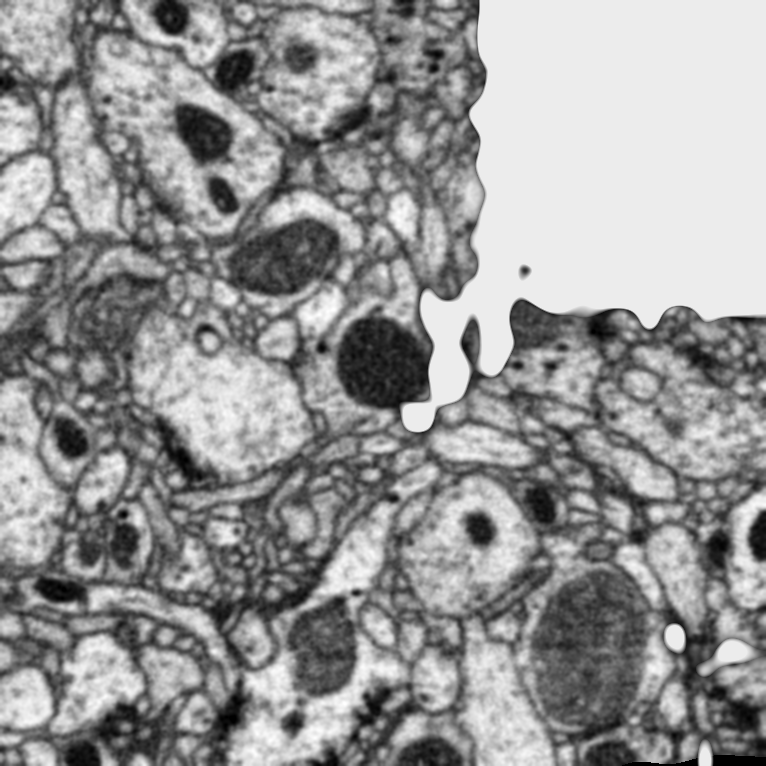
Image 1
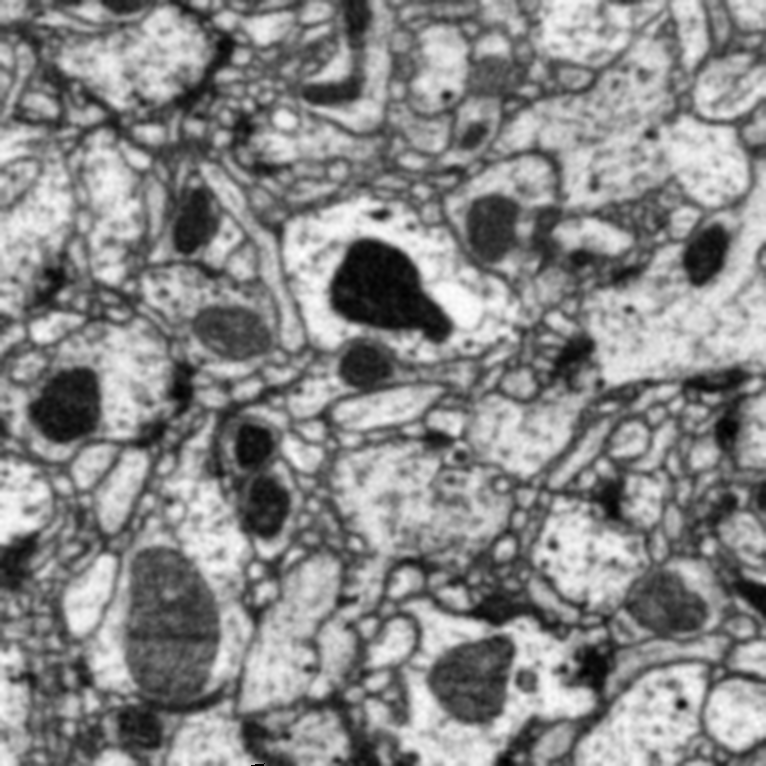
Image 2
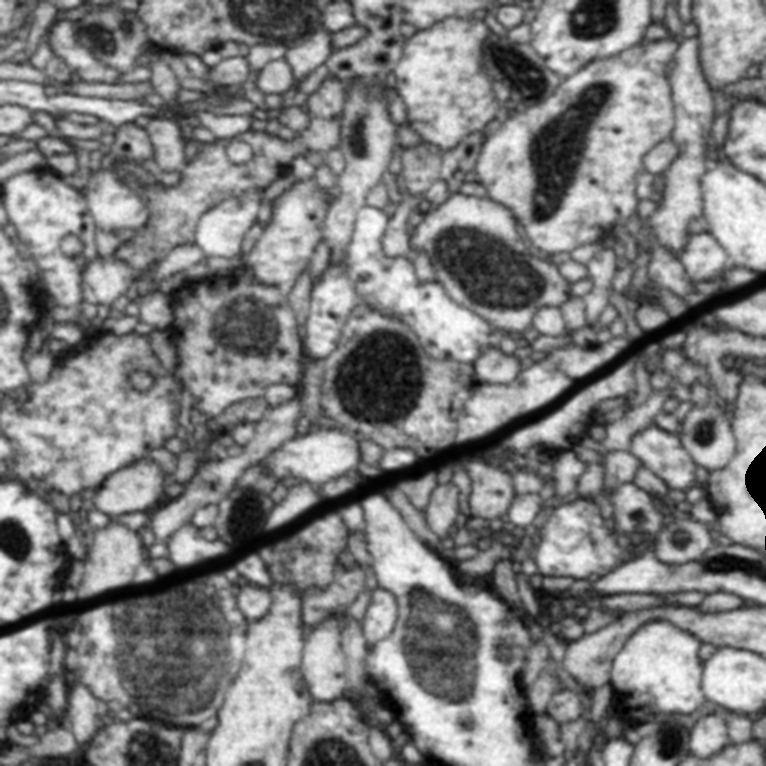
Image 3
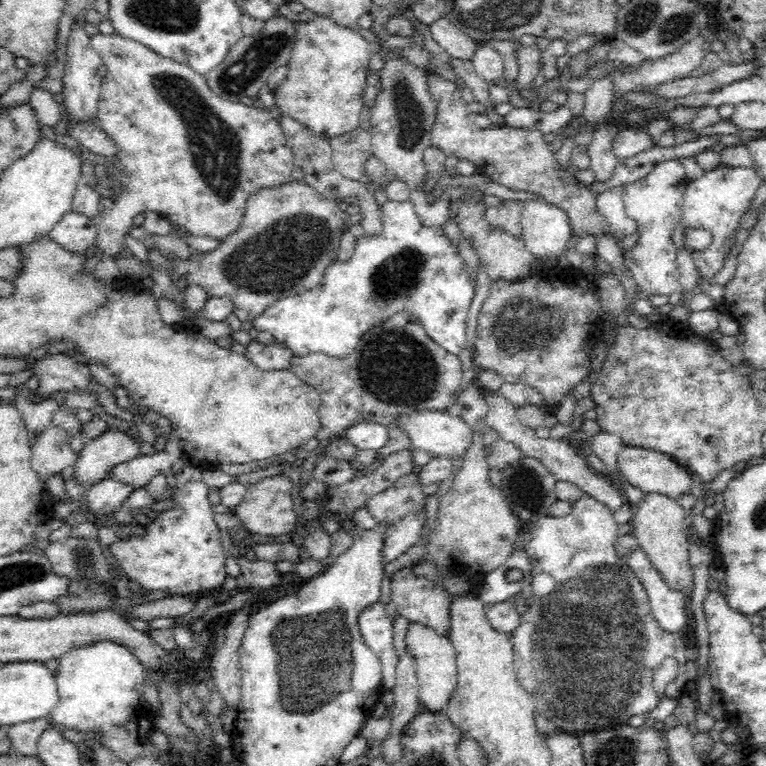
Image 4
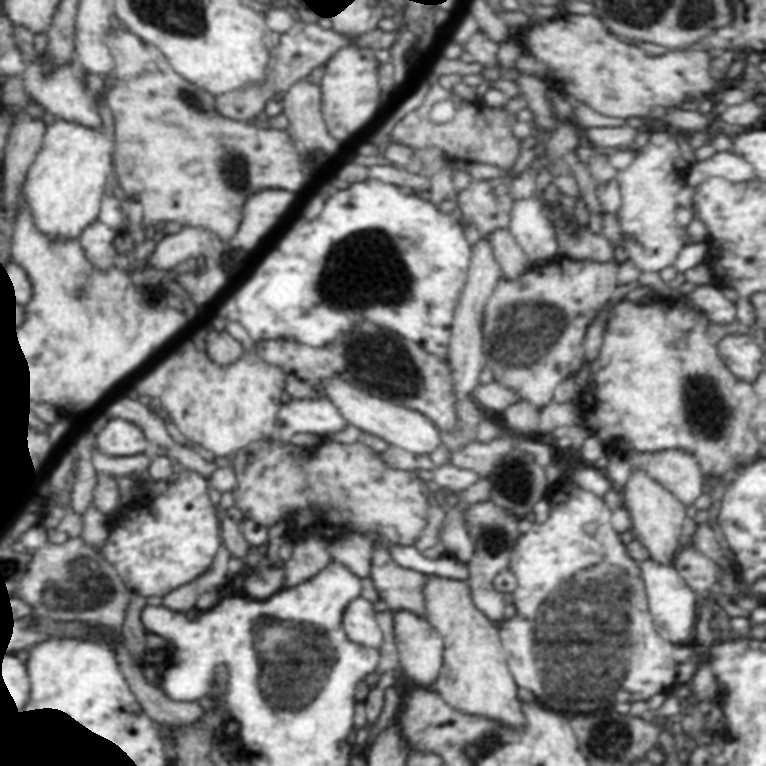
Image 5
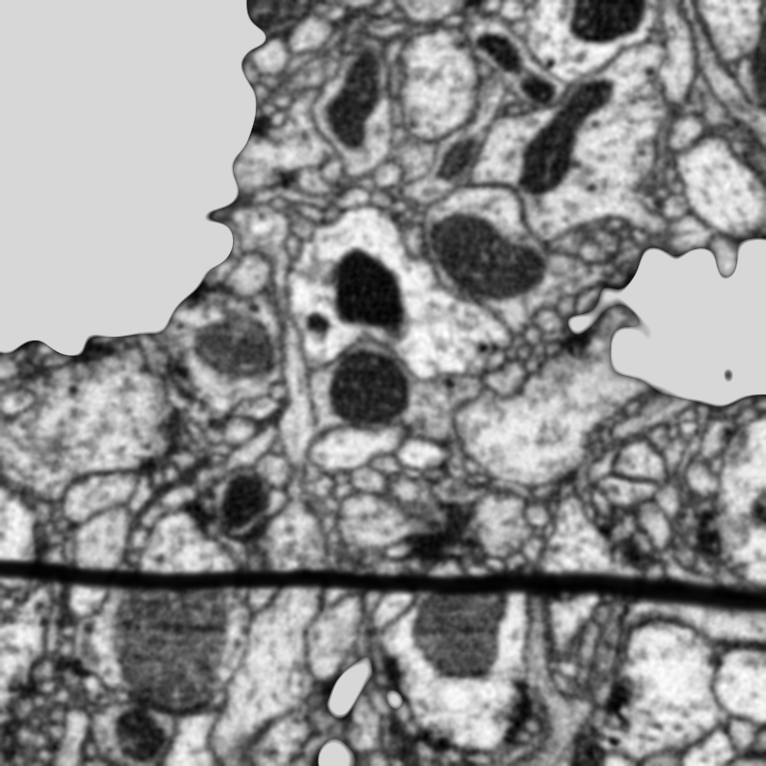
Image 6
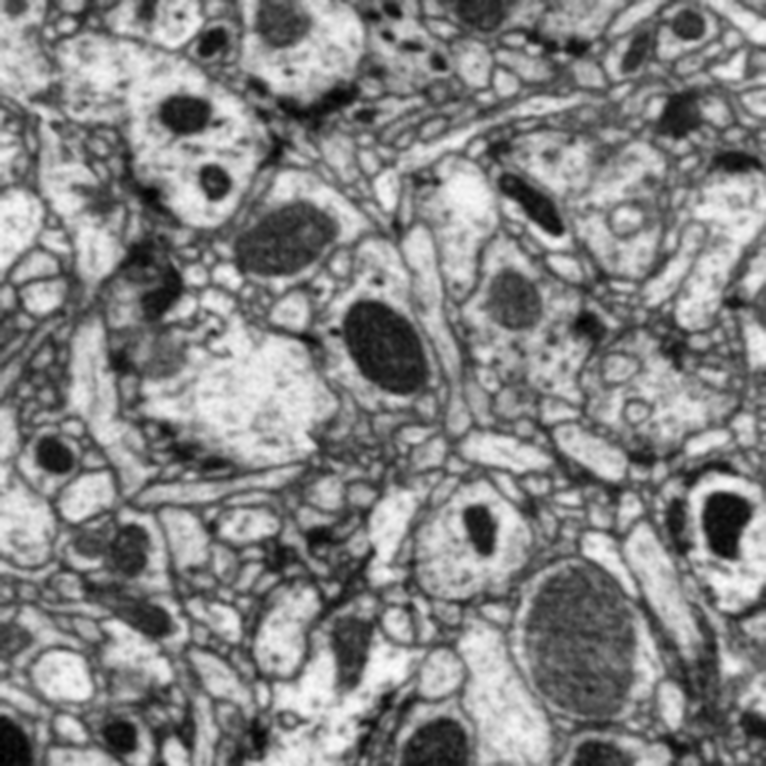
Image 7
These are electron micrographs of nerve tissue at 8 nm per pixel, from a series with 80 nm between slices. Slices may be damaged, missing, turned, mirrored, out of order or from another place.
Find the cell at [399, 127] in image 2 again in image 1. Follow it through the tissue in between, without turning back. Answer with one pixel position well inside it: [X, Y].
[348, 166]

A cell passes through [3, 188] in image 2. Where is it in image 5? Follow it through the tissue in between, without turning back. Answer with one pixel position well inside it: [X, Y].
[723, 165]

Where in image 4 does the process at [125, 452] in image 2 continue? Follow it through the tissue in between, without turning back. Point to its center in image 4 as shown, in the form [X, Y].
[659, 522]

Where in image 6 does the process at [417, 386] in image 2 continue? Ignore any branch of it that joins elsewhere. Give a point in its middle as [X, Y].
[339, 450]

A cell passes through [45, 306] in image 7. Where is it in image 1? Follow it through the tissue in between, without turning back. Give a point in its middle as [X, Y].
[26, 275]

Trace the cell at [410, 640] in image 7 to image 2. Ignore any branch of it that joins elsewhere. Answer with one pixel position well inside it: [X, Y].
[391, 649]

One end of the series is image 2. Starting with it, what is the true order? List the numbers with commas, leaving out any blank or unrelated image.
2, 5, 6, 4, 3, 1, 7

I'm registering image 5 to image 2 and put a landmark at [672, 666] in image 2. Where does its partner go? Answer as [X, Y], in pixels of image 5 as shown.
[63, 645]

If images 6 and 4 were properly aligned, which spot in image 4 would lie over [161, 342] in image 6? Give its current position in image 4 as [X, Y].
[603, 322]

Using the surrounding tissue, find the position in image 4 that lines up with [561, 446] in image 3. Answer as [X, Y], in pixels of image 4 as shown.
[197, 462]

